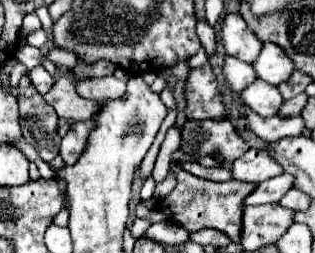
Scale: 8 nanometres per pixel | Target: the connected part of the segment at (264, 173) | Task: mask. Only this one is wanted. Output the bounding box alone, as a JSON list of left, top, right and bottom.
[232,149,284,183]

